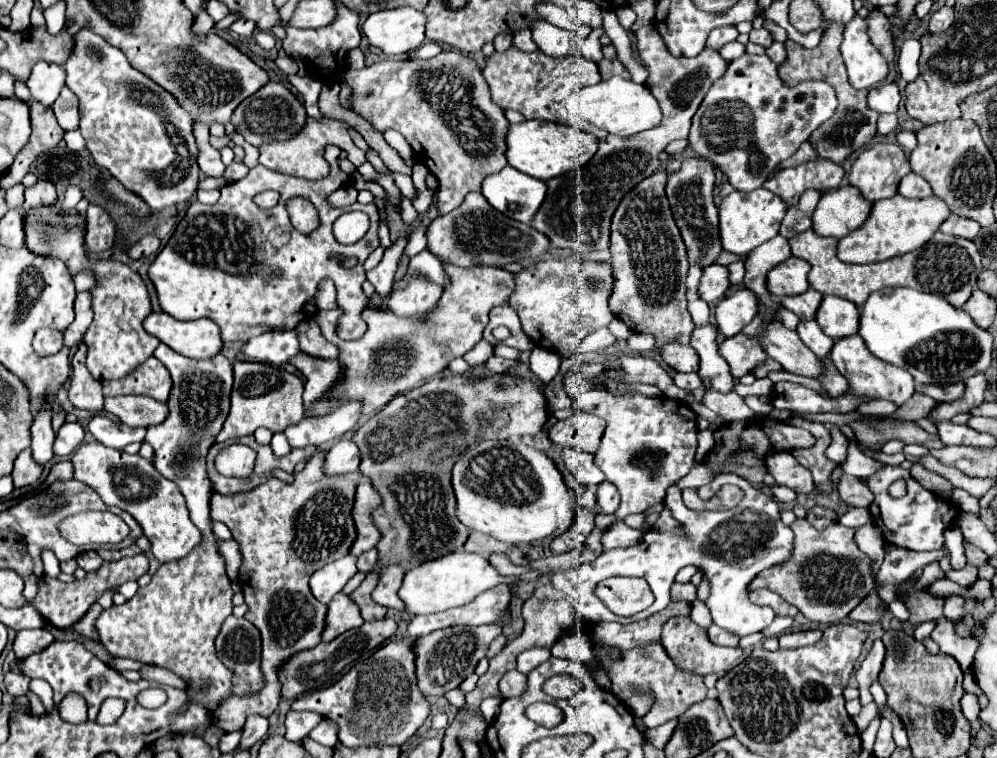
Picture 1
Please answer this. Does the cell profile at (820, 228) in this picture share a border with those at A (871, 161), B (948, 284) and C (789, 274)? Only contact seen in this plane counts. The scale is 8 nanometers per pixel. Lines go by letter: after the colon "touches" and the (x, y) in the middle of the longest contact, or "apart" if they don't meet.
A: touches (860, 193)
B: touches (823, 236)
C: apart

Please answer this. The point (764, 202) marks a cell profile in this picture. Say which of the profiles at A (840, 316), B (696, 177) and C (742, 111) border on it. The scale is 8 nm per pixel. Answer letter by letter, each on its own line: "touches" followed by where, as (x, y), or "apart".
A: apart
B: touches (718, 229)
C: touches (749, 190)

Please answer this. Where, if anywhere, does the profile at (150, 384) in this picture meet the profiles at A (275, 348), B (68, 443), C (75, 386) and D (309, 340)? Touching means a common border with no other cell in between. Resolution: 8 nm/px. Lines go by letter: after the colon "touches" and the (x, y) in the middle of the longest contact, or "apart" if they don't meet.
A: apart
B: apart
C: touches (101, 389)
D: apart

